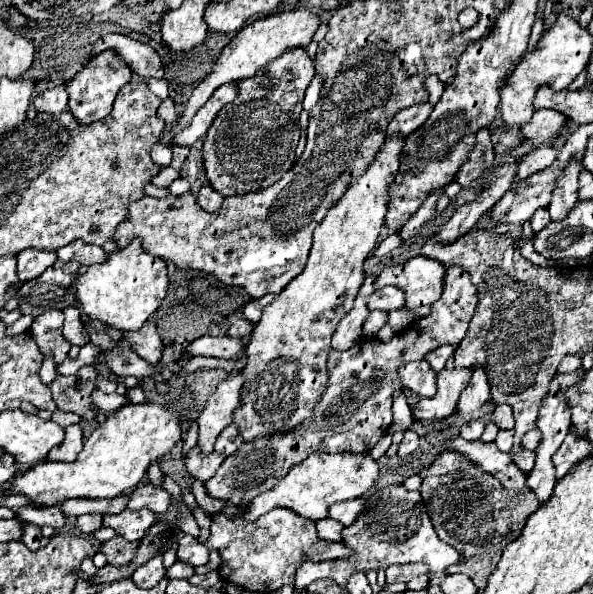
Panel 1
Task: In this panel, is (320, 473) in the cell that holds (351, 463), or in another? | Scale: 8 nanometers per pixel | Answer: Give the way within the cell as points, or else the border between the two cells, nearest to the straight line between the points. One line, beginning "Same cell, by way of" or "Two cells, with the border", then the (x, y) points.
Same cell, by way of (335, 471)

